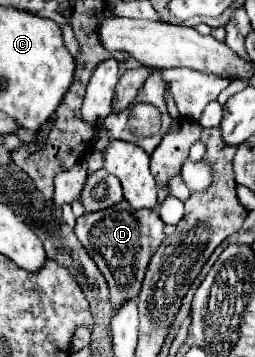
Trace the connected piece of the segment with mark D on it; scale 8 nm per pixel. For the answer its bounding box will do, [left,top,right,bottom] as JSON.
[75,202,165,316]

